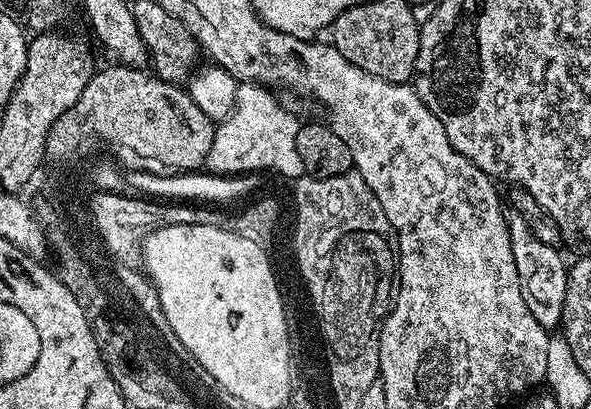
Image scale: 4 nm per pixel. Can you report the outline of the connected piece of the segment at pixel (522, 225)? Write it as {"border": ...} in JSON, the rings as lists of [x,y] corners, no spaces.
{"border":[[[508,209],[505,214],[509,244],[513,248],[513,260],[517,264],[519,277],[523,279],[523,299],[529,304],[529,312],[533,312],[533,320],[541,324],[544,330],[554,331],[563,318],[563,304],[565,300],[565,288],[567,287],[568,263],[563,263],[563,258],[556,247],[545,244],[533,236],[529,224],[518,212]]]}

